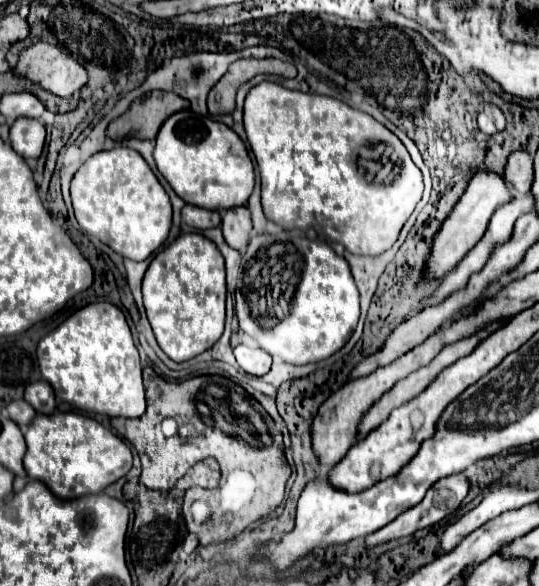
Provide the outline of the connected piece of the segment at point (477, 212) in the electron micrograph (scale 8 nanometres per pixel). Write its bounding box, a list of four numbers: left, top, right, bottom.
[426,172,512,278]

